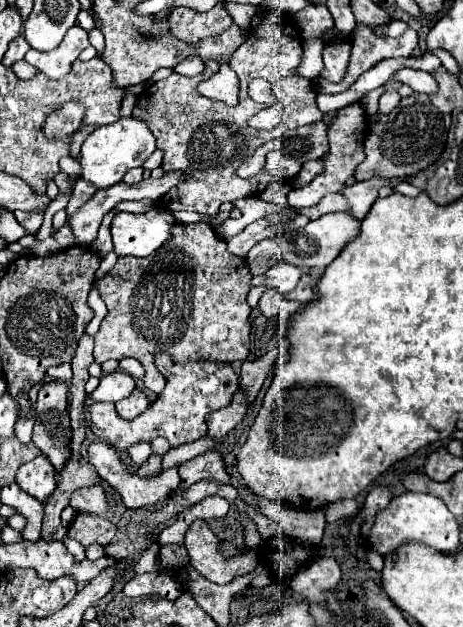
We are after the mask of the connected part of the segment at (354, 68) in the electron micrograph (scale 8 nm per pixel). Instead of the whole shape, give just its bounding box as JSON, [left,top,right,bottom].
[316,23,418,93]

